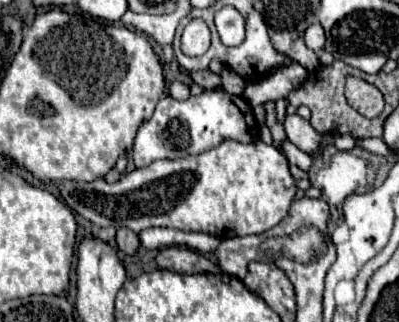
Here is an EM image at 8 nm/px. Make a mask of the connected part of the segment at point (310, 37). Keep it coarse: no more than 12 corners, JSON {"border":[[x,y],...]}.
{"border":[[319,22],[305,30],[305,44],[319,52],[325,46],[325,30]]}

